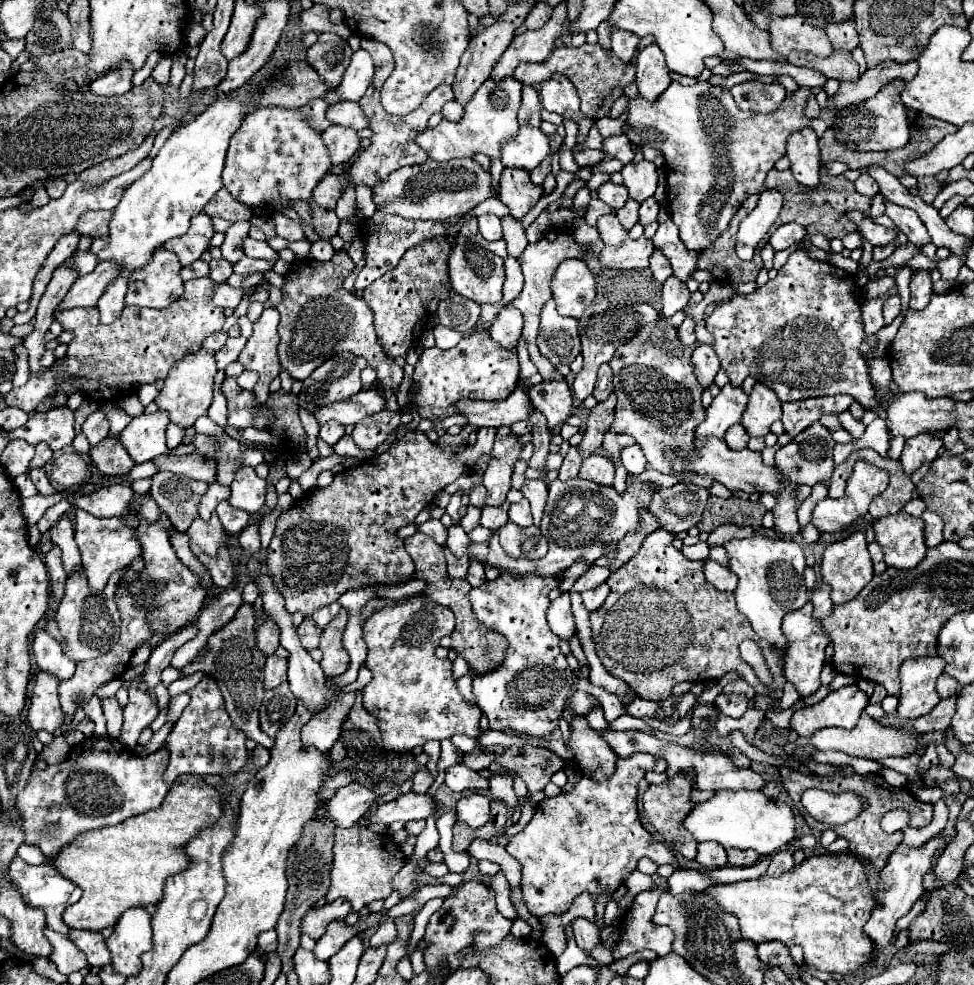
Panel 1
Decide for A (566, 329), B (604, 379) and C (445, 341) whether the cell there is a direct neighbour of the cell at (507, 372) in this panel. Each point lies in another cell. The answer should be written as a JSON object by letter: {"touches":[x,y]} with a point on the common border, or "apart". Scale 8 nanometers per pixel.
{"A":"apart","B":"apart","C":{"touches":[450,347]}}

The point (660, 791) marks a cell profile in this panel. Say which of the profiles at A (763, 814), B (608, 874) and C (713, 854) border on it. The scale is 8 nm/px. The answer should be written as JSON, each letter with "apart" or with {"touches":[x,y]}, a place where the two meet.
{"A":{"touches":[687,829]},"B":{"touches":[666,844]},"C":{"touches":[696,850]}}

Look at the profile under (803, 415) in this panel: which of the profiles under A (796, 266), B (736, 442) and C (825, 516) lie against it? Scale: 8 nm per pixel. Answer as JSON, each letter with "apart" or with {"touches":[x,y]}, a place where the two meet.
{"A":{"touches":[819,396]},"B":"apart","C":"apart"}

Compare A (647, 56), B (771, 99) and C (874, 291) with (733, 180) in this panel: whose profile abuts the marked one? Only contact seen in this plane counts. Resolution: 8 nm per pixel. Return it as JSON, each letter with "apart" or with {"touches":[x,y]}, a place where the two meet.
{"A":{"touches":[659,94]},"B":{"touches":[752,111]},"C":"apart"}

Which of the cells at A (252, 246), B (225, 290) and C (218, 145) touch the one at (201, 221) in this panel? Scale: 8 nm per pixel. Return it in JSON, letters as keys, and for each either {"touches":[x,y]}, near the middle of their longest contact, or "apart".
{"A":"apart","B":"apart","C":{"touches":[186,231]}}

